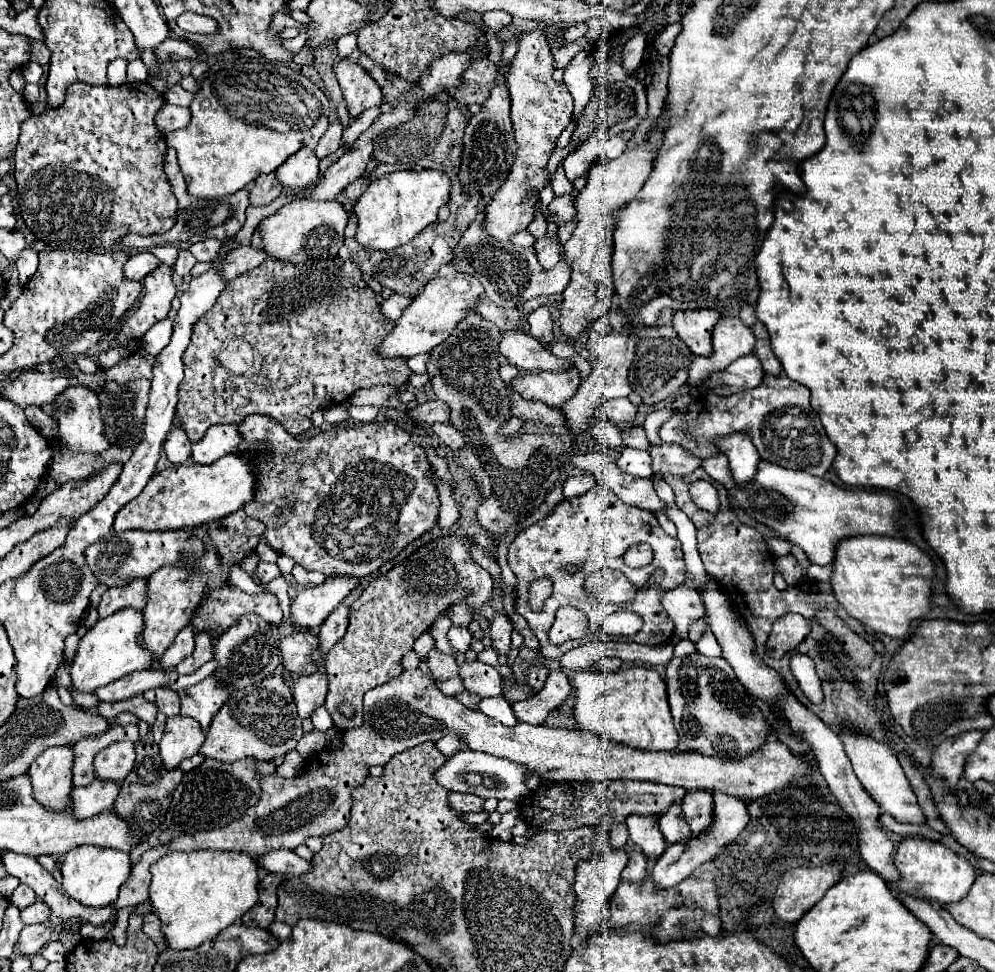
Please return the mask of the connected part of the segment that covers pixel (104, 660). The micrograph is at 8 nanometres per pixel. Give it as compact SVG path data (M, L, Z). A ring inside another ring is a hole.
M125 609L111 617L99 619L97 625L91 627L77 645L77 653L75 653L71 671L69 671L71 691L93 693L95 689L105 687L105 685L129 675L131 671L157 667L151 653L147 653L147 649L143 649L143 645L141 645L141 631L143 631L141 611Z

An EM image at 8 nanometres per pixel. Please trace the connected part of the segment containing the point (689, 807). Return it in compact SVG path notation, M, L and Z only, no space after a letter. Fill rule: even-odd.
M687 791L685 801L681 803L683 817L691 827L693 837L707 833L713 825L713 795L707 791Z

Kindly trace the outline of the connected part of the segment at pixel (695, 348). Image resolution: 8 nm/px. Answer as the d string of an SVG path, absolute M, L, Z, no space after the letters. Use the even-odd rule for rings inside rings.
M713 309L677 311L673 317L673 329L679 333L681 341L693 351L693 355L713 353L713 329L721 315Z

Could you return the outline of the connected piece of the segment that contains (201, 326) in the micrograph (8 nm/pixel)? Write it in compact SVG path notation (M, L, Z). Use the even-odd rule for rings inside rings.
M333 257L319 265L297 267L265 259L259 267L229 281L213 309L207 311L207 317L195 323L195 337L191 337L187 353L183 353L185 377L179 385L179 403L173 423L183 423L191 443L201 441L209 425L239 423L253 413L279 421L291 435L301 435L311 427L315 409L339 405L357 389L375 385L401 387L407 383L413 371L405 365L405 359L375 357L375 345L379 345L391 329L393 321L379 317L375 293L367 287L355 263Z

